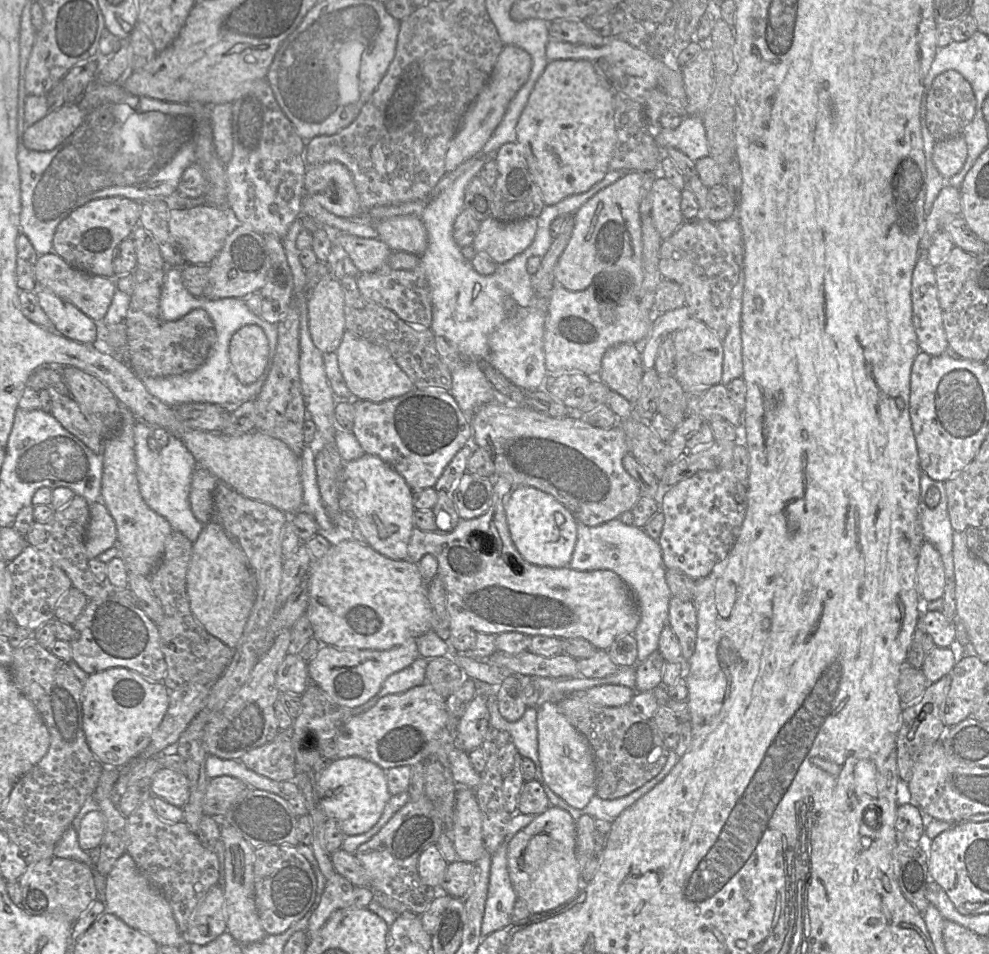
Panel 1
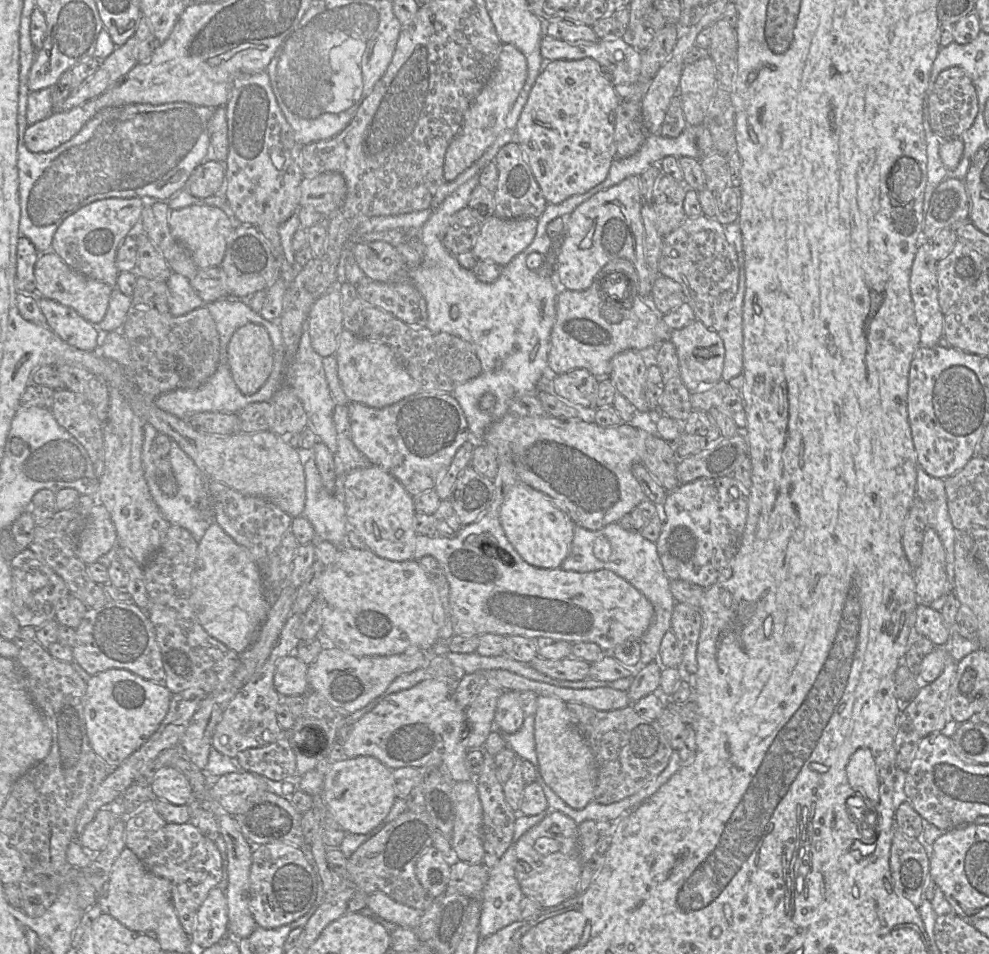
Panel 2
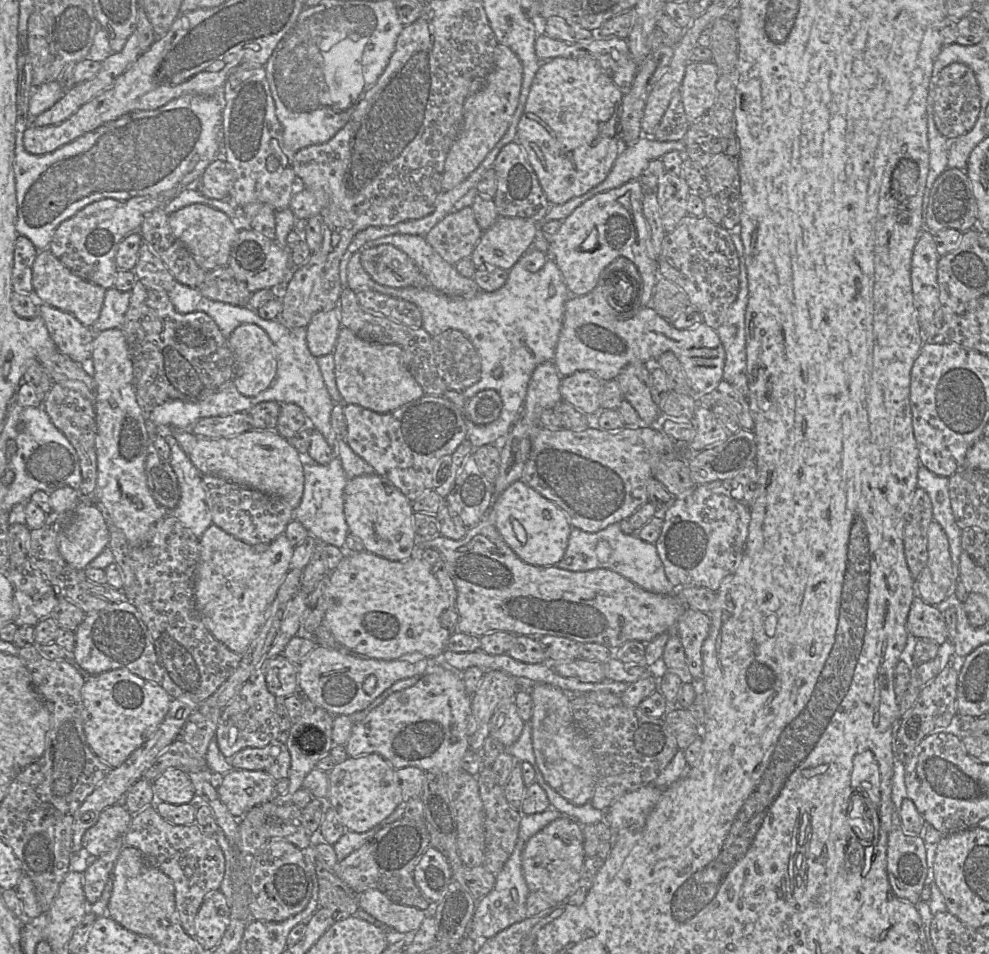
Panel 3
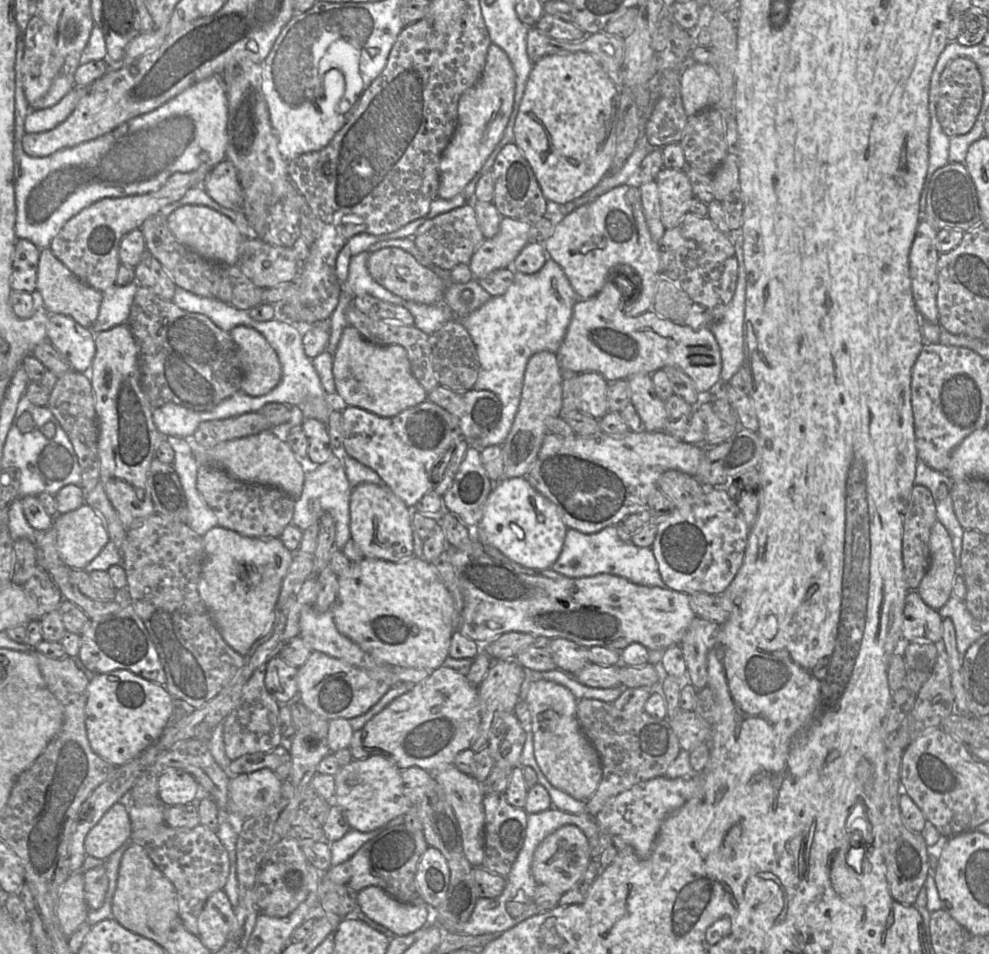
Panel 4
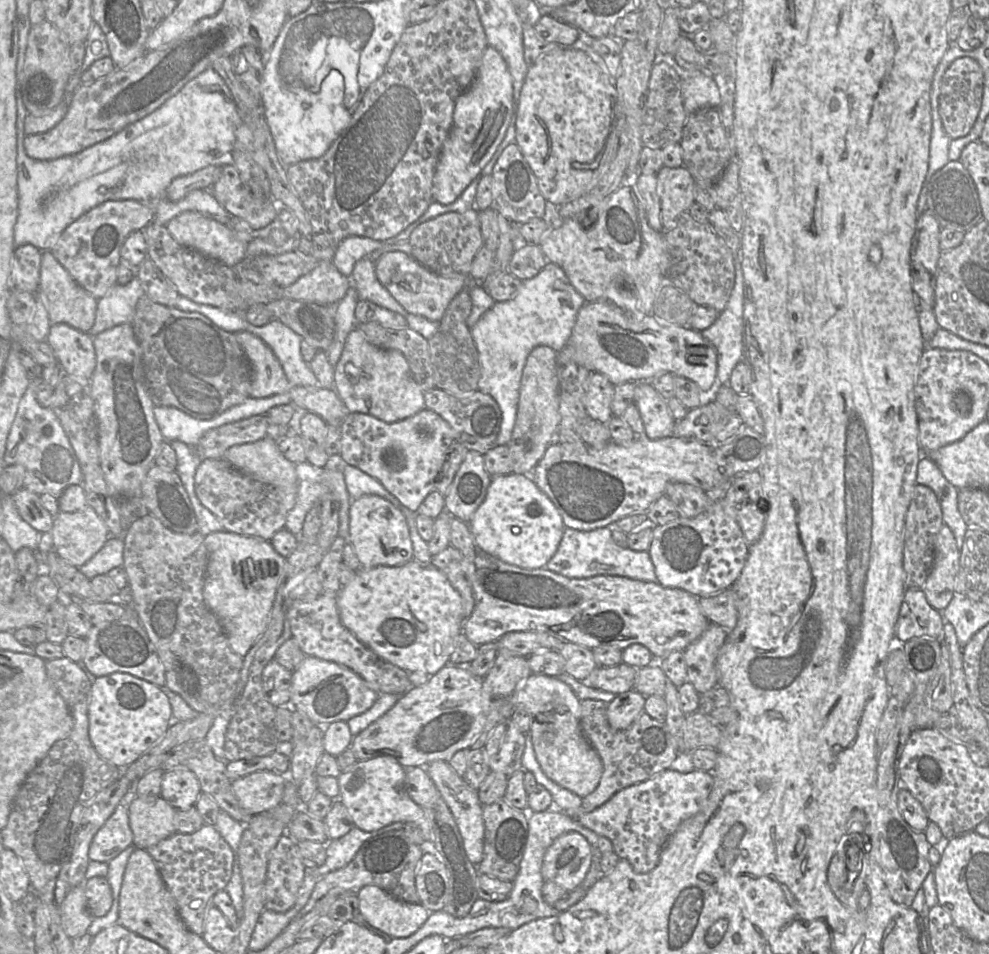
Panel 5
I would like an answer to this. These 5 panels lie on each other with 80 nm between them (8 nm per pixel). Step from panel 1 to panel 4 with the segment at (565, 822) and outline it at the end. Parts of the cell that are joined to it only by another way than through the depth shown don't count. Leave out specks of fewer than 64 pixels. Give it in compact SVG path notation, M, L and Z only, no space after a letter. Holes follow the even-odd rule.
M564 825L537 846L531 872L538 885L547 885L563 895L581 879L590 861L589 841L583 831L575 825Z

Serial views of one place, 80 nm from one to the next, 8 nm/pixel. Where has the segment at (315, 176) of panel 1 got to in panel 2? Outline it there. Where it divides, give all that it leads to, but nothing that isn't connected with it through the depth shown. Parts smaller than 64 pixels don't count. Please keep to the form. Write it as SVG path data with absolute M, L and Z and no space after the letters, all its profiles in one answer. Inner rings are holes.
M324 172L301 182L300 207L312 207L324 217L336 211L344 202L347 188L338 172Z

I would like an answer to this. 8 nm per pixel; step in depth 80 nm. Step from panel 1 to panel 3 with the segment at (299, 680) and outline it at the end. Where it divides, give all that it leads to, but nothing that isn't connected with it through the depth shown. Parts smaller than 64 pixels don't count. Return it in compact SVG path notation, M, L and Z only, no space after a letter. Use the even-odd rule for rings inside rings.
M282 654L272 658L267 666L266 685L276 698L286 698L299 690L298 665Z

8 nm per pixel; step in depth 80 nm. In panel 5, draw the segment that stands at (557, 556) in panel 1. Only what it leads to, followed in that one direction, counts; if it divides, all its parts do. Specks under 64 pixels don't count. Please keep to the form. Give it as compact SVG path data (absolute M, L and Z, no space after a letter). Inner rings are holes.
M515 473L491 478L485 499L468 525L477 547L508 564L525 569L546 567L556 553L565 529L559 511L547 495L536 486L531 475Z

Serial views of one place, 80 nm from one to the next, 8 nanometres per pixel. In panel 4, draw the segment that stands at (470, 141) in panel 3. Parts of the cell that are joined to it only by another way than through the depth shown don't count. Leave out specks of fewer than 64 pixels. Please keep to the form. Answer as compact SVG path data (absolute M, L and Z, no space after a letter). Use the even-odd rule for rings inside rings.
M491 43L479 80L459 99L457 126L440 160L437 197L444 200L454 198L480 171L504 135L513 111L515 86L515 71L509 57Z

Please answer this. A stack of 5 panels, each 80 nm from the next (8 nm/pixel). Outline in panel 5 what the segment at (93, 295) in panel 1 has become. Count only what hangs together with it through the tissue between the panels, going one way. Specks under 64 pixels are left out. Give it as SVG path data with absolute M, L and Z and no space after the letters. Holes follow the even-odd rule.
M42 251L38 294L46 303L51 324L64 323L88 333L95 323L98 299L82 288L56 260L51 251Z

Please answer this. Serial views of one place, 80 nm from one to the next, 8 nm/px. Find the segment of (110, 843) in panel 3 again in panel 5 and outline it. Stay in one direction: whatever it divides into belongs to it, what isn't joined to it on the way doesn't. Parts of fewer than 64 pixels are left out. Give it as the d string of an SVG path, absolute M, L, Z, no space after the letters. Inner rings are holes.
M119 803L113 814L95 834L89 848L89 858L109 863L132 844L133 833L128 809Z

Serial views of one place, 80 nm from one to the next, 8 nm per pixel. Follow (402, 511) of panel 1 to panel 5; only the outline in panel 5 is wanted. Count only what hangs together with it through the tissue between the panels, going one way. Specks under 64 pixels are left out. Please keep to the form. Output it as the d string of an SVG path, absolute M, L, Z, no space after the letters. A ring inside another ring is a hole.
M364 495L350 505L349 540L363 569L399 566L413 559L409 527L404 514L390 501L377 495Z

